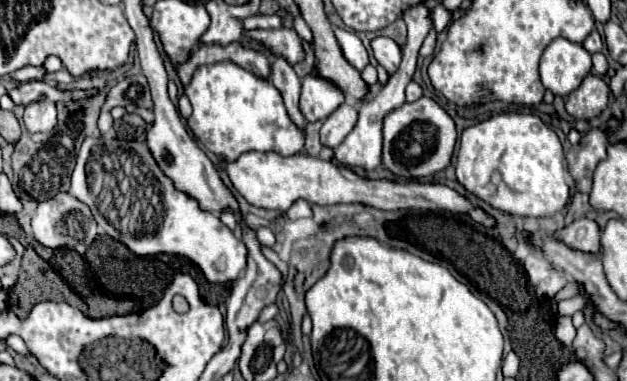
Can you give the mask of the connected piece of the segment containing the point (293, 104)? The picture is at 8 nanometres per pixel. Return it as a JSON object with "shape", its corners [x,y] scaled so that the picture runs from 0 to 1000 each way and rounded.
{"shape":[[[435,150],[435,171],[432,171],[432,207],[429,207],[451,249],[455,260],[455,281],[458,297],[464,307],[464,318],[486,344],[486,307],[477,286],[477,249],[480,249],[480,213],[474,202],[474,192],[467,186],[467,176],[451,155],[451,150]]]}

